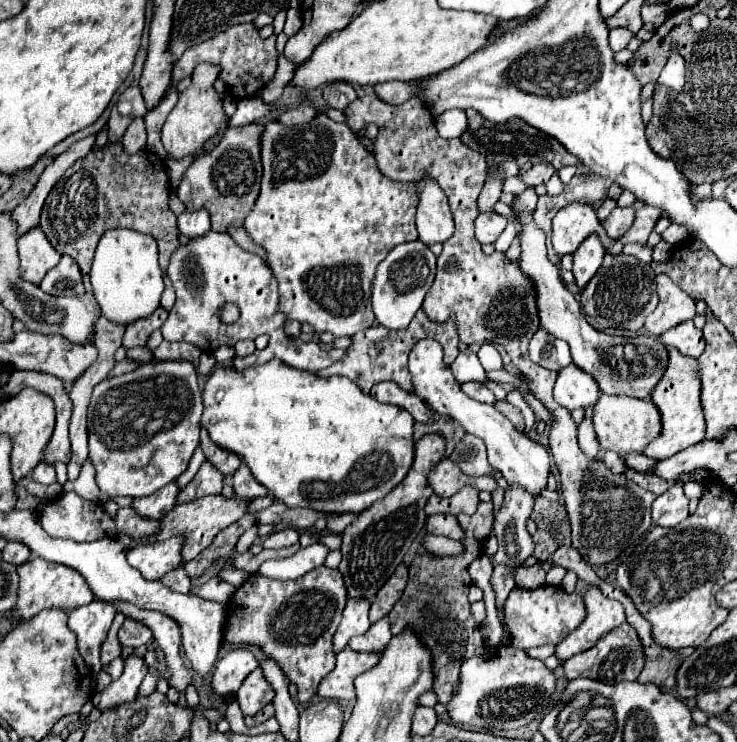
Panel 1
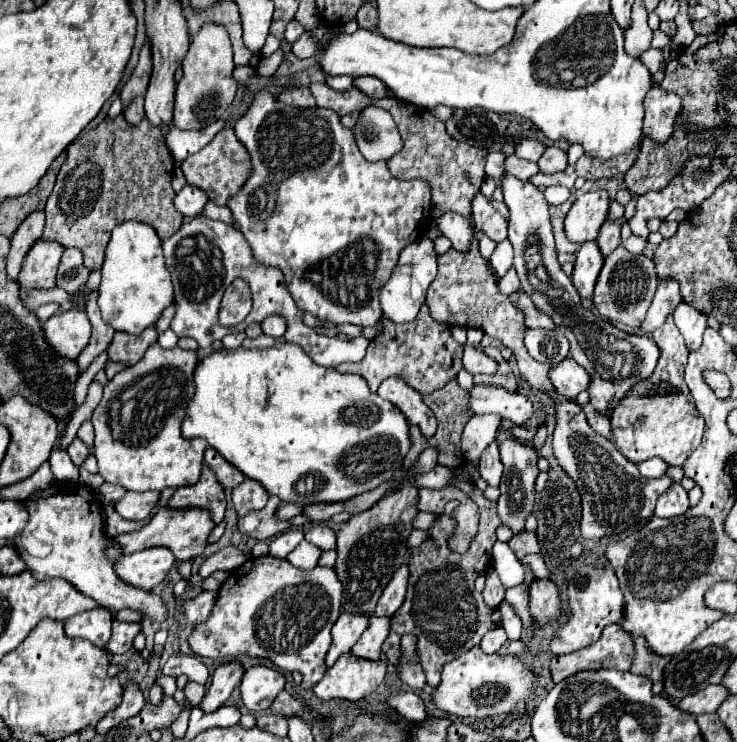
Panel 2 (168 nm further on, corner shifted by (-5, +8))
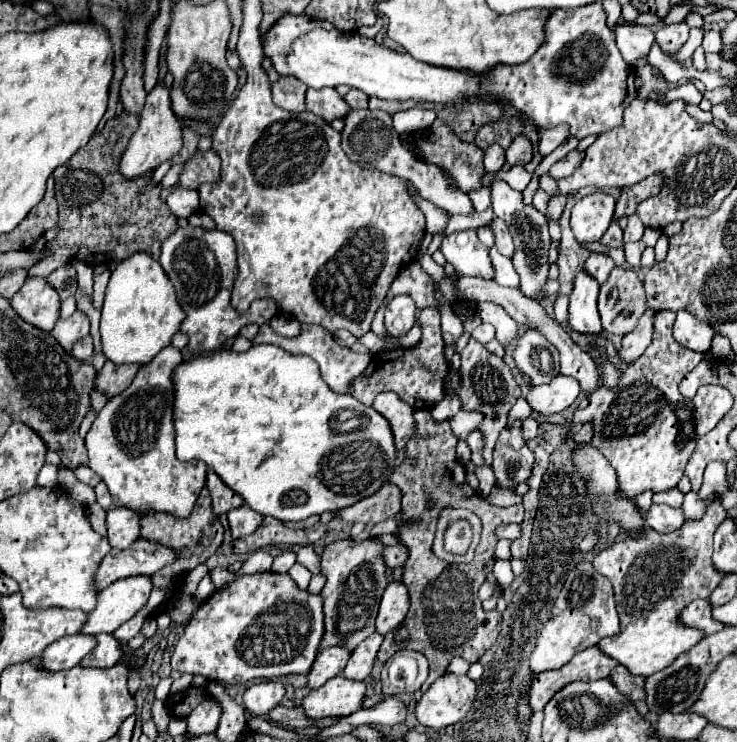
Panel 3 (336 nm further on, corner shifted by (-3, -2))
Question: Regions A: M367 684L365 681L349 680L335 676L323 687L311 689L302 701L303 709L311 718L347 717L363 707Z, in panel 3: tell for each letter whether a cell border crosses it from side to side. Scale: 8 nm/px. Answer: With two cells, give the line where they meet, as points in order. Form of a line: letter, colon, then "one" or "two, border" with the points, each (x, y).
A: one

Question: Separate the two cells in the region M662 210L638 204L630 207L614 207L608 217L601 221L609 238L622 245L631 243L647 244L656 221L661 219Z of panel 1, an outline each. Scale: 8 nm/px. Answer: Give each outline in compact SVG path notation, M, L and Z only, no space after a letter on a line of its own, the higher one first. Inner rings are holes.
M641 204L636 205L632 227L622 235L619 242L622 245L631 243L647 244L648 237L653 232L656 221L659 221L662 215L662 210L659 210L659 208Z
M635 206L630 207L614 207L608 217L601 221L601 224L605 228L605 232L609 238L614 241L619 241L624 233L632 227L632 223L635 217Z

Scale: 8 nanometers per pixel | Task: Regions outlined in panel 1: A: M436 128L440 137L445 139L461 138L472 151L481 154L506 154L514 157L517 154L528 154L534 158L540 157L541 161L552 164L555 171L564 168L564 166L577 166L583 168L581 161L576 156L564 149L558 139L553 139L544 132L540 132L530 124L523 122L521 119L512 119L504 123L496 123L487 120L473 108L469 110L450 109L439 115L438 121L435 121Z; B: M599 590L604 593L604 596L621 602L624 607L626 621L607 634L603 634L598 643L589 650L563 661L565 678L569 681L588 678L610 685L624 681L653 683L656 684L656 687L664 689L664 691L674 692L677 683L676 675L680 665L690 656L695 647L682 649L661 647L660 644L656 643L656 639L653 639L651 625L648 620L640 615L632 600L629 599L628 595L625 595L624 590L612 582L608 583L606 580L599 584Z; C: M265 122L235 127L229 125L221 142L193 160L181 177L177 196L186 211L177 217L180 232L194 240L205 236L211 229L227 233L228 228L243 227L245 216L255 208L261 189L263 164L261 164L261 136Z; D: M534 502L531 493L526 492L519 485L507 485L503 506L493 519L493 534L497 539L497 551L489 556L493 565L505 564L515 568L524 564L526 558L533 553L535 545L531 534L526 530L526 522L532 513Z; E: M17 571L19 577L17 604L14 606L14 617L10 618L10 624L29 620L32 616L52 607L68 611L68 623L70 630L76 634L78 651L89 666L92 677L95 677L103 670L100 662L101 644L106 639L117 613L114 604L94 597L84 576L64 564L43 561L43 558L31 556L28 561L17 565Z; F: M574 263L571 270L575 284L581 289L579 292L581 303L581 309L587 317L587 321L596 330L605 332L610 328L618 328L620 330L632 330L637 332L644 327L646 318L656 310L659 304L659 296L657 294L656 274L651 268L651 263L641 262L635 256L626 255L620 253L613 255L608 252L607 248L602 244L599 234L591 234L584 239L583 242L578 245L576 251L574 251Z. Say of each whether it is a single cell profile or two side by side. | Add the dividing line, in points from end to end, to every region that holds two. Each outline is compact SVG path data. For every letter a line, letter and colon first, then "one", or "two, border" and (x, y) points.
A: two, border (466, 111), (468, 123), (461, 137)
B: two, border (626, 621), (636, 630), (636, 634), (643, 645), (644, 665), (637, 676), (637, 680)
C: two, border (186, 211), (195, 211), (202, 208), (209, 215), (211, 228)
D: one
E: two, border (95, 598), (81, 605), (67, 610)
F: two, border (608, 252), (603, 257), (599, 268), (581, 289)

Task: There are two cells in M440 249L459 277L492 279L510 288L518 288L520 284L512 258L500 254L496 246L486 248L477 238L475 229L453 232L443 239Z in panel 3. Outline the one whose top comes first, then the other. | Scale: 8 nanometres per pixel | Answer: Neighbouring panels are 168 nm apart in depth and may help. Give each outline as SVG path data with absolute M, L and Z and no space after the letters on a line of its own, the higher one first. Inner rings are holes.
M475 229L453 232L443 239L440 249L459 277L492 279L490 249L477 238Z
M496 246L490 248L490 257L492 262L492 280L503 287L518 288L520 284L517 271L514 270L512 258L503 256L496 249Z

